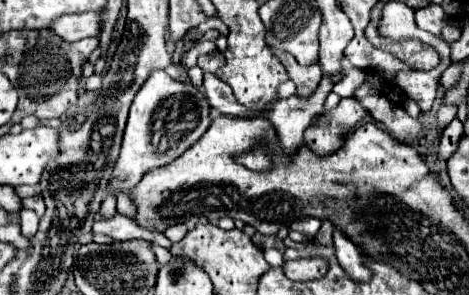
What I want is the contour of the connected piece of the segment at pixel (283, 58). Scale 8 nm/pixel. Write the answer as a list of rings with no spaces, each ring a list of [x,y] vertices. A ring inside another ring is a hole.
[[[273,49],[273,53],[277,55],[277,59],[279,59],[279,61],[283,63],[283,67],[287,69],[289,79],[297,85],[297,95],[299,95],[299,97],[309,97],[309,95],[317,89],[317,85],[319,85],[319,81],[321,81],[319,65],[315,63],[315,65],[311,65],[311,67],[303,67],[303,65],[299,65],[299,63],[295,61],[295,57],[289,55],[289,53],[275,51],[275,49]]]

